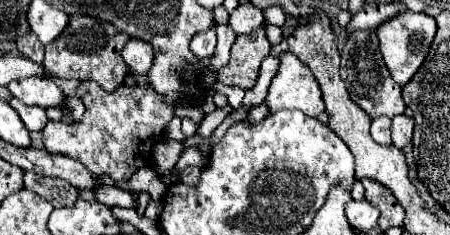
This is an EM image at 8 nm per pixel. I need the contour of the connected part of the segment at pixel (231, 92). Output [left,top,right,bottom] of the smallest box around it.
[214,80,244,108]

